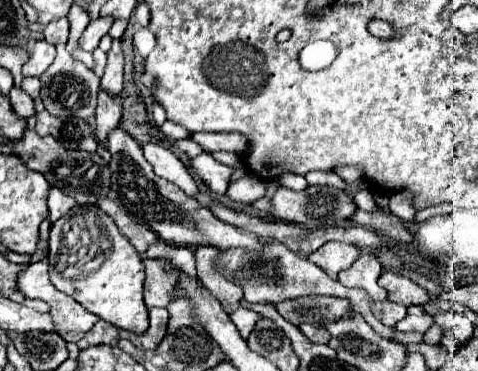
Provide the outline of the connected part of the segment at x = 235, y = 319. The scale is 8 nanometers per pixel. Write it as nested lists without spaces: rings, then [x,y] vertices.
[[[240,307],[238,311],[234,311],[234,313],[230,315],[230,319],[232,319],[232,323],[238,327],[240,335],[246,339],[246,337],[252,333],[256,321],[262,319],[262,315],[258,315],[258,313],[254,313],[254,311],[248,311],[248,309],[242,309],[242,307]]]

